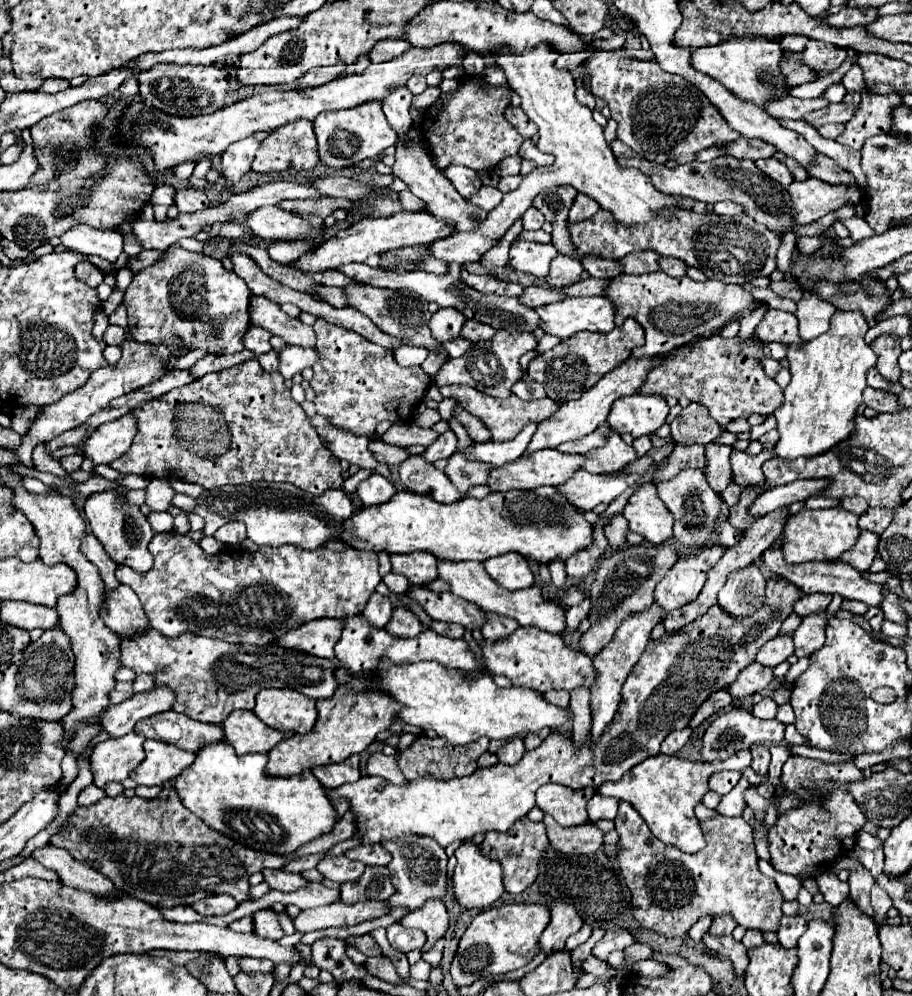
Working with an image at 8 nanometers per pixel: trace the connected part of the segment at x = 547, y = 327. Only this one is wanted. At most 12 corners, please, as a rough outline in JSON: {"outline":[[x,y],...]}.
{"outline":[[567,298],[535,308],[543,330],[559,338],[611,332],[615,302]]}

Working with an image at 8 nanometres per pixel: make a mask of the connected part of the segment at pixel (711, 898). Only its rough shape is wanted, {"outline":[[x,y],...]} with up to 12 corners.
{"outline":[[619,800],[631,914],[661,936],[703,916],[779,930],[783,894],[751,826],[701,822],[683,854]]}

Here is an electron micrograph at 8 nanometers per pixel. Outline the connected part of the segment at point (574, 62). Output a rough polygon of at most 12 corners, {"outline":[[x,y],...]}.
{"outline":[[587,52],[561,54],[555,62],[557,68],[573,72],[587,58]]}

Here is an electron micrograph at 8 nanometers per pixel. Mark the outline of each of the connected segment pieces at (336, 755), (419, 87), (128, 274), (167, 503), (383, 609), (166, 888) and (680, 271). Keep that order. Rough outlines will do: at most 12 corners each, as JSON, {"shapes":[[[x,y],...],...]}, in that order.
{"shapes":[[[339,686],[317,700],[311,732],[283,738],[267,772],[343,762],[403,706],[381,690]],[[411,77],[406,86],[416,96],[428,85],[425,77]],[[129,266],[118,271],[116,290],[125,292],[133,278]],[[153,478],[147,490],[151,510],[171,508],[175,490],[169,478]],[[373,594],[363,616],[377,628],[391,620],[393,604]],[[103,798],[51,838],[151,906],[237,902],[249,876],[325,854],[347,812],[295,856],[259,852],[153,800]],[[659,258],[661,272],[669,276],[683,276],[687,266],[683,260]]]}

